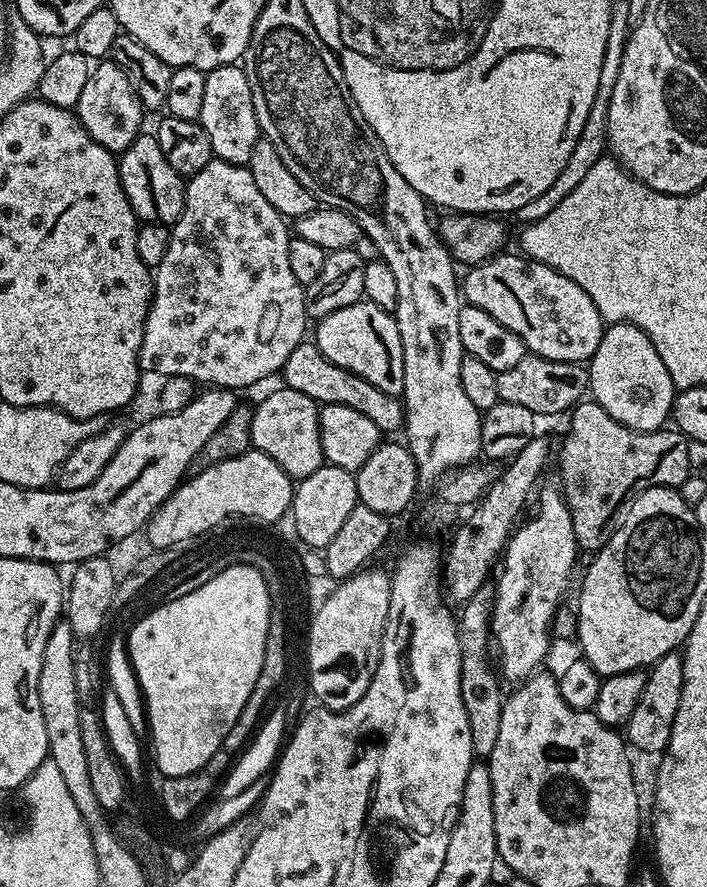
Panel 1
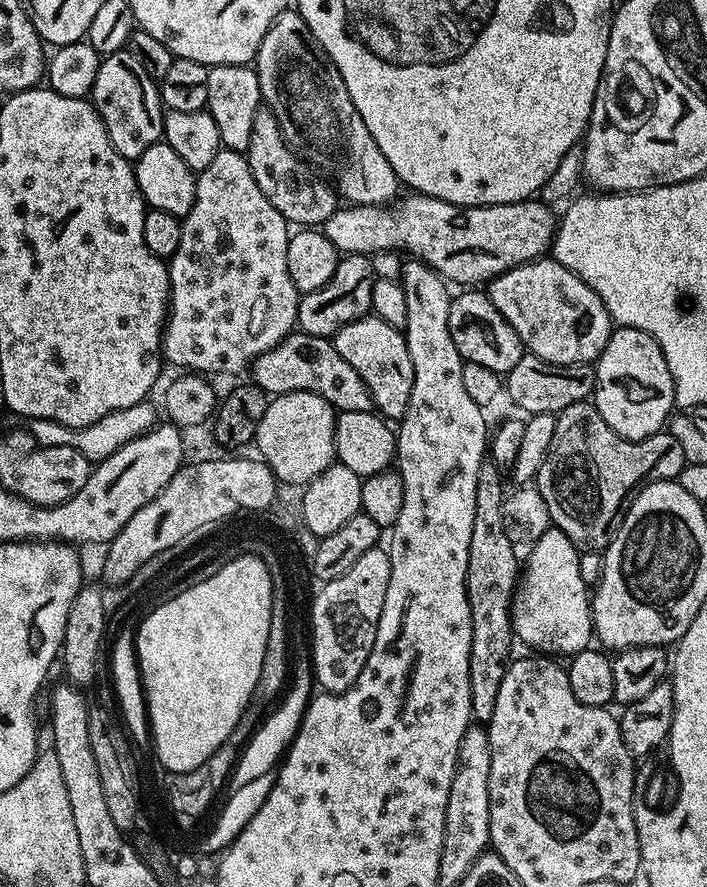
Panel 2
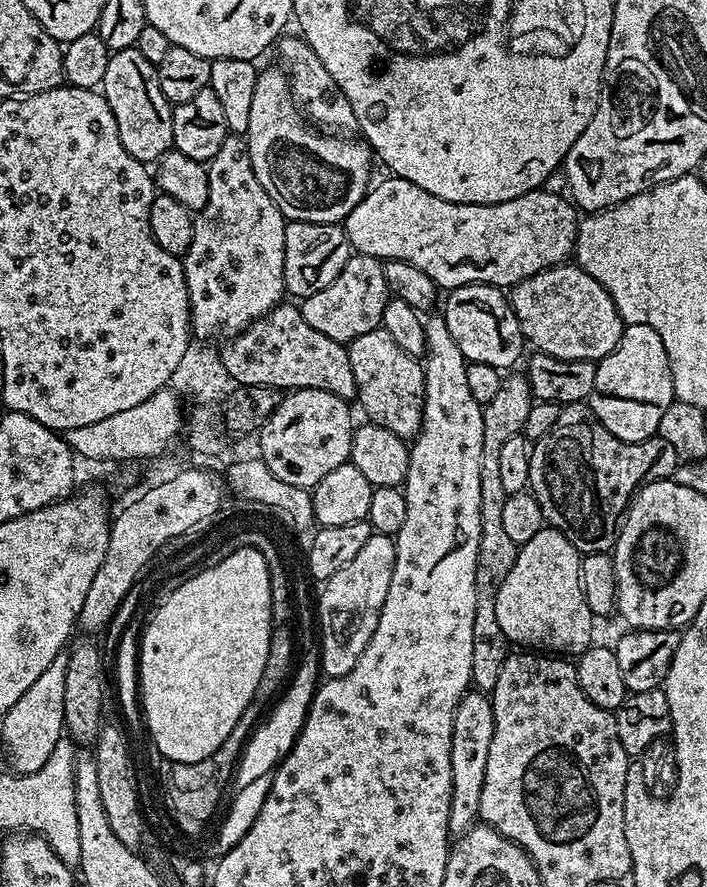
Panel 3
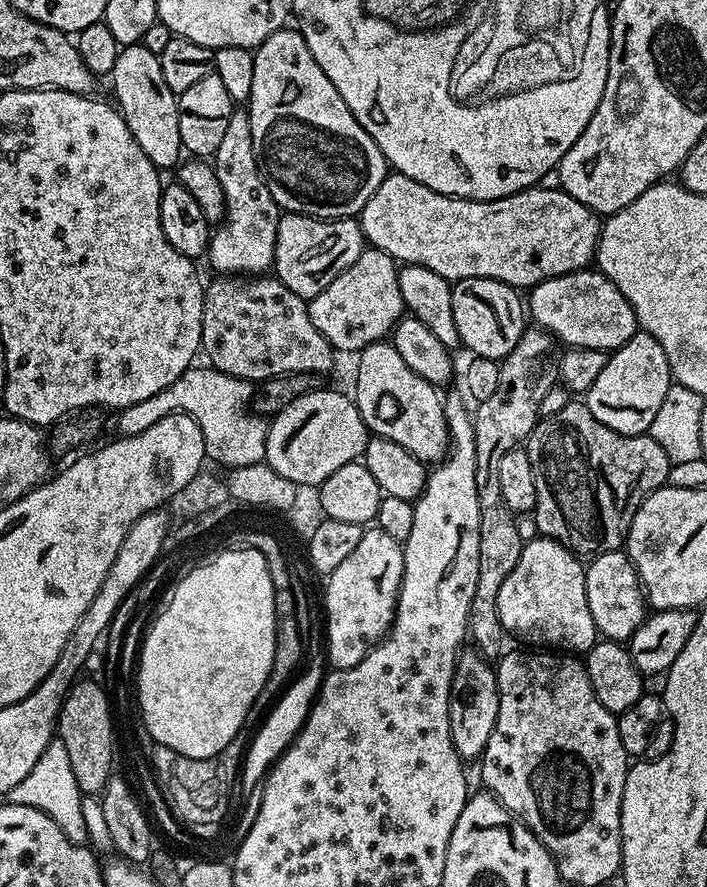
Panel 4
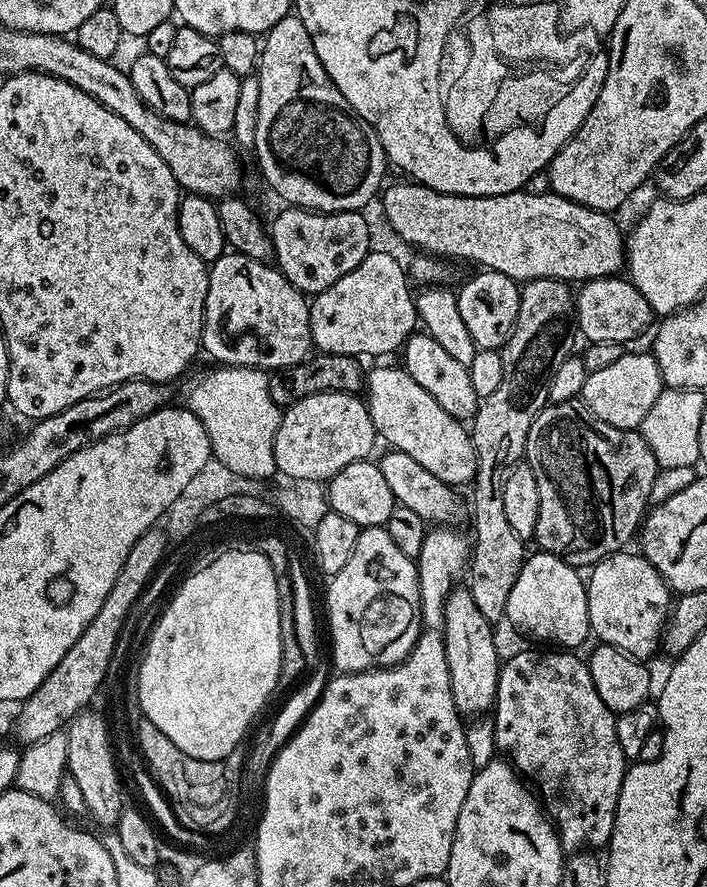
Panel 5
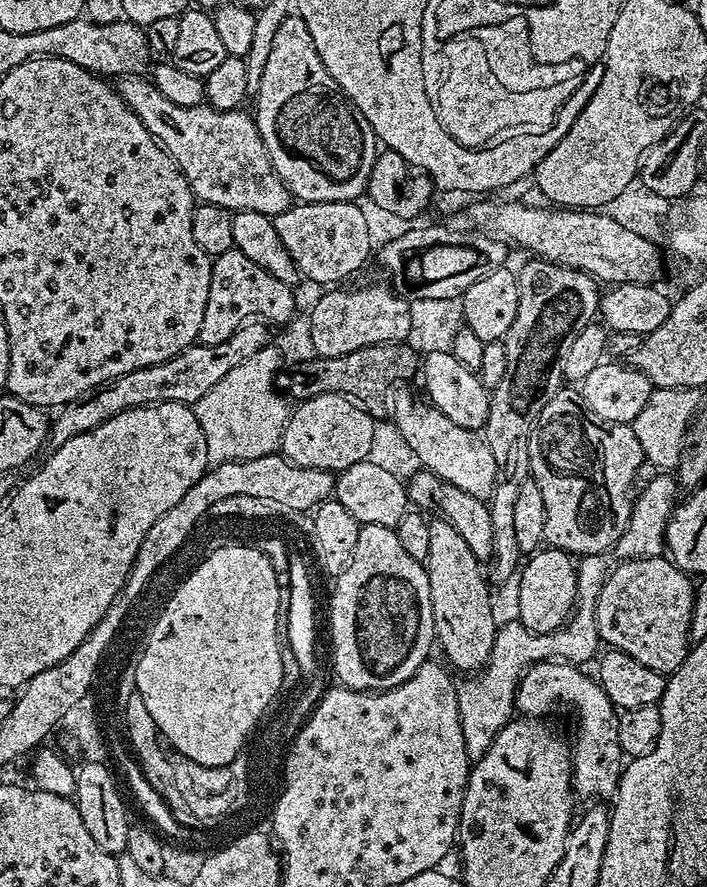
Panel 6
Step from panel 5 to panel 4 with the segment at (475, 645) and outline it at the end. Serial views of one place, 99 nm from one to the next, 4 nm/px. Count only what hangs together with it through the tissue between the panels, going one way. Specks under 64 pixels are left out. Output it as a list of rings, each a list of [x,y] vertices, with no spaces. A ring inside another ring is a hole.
[[[475,650],[461,651],[456,659],[456,669],[452,679],[450,694],[450,738],[454,742],[454,750],[465,762],[479,761],[486,750],[486,742],[490,742],[490,734],[494,734],[494,722],[498,722],[498,682],[495,667]]]

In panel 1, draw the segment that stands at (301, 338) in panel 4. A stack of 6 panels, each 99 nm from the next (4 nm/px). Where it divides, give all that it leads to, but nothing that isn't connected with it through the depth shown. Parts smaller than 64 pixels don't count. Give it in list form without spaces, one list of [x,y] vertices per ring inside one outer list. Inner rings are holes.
[[[301,342],[296,347],[294,354],[286,358],[282,369],[283,376],[283,383],[287,387],[298,390],[298,394],[306,394],[311,400],[315,400],[317,405],[350,406],[350,410],[366,414],[366,418],[370,418],[370,422],[374,422],[374,426],[378,426],[381,433],[399,433],[404,427],[404,405],[400,396],[386,394],[378,390],[378,386],[370,386],[366,378],[345,368],[334,366],[334,362],[330,362],[330,358],[326,358],[326,354],[318,350],[315,342]]]

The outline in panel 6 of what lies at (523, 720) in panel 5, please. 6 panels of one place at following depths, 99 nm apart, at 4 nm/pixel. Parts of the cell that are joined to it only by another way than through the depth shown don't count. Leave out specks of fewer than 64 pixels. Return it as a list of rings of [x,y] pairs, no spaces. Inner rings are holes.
[[[541,660],[539,663],[533,664],[531,667],[526,667],[523,672],[523,676],[520,679],[520,684],[517,686],[516,700],[515,700],[515,711],[520,714],[540,714],[536,712],[544,712],[547,710],[551,704],[565,704],[568,708],[573,708],[576,711],[576,744],[571,745],[572,749],[572,787],[574,789],[575,795],[580,796],[608,796],[608,798],[615,797],[616,787],[620,784],[620,773],[622,771],[622,753],[620,747],[618,746],[618,709],[612,705],[610,698],[602,690],[602,686],[595,679],[592,680],[587,676],[586,673],[580,672],[581,670],[577,665],[569,662],[553,662],[549,660]]]

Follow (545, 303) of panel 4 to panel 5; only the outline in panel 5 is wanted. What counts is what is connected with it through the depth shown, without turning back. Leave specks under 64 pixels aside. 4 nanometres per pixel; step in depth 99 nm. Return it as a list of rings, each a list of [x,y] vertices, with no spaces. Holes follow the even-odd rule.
[[[604,277],[585,281],[577,291],[575,302],[579,333],[589,343],[614,342],[628,344],[640,337],[650,326],[656,315],[650,304],[632,282],[625,277]]]

